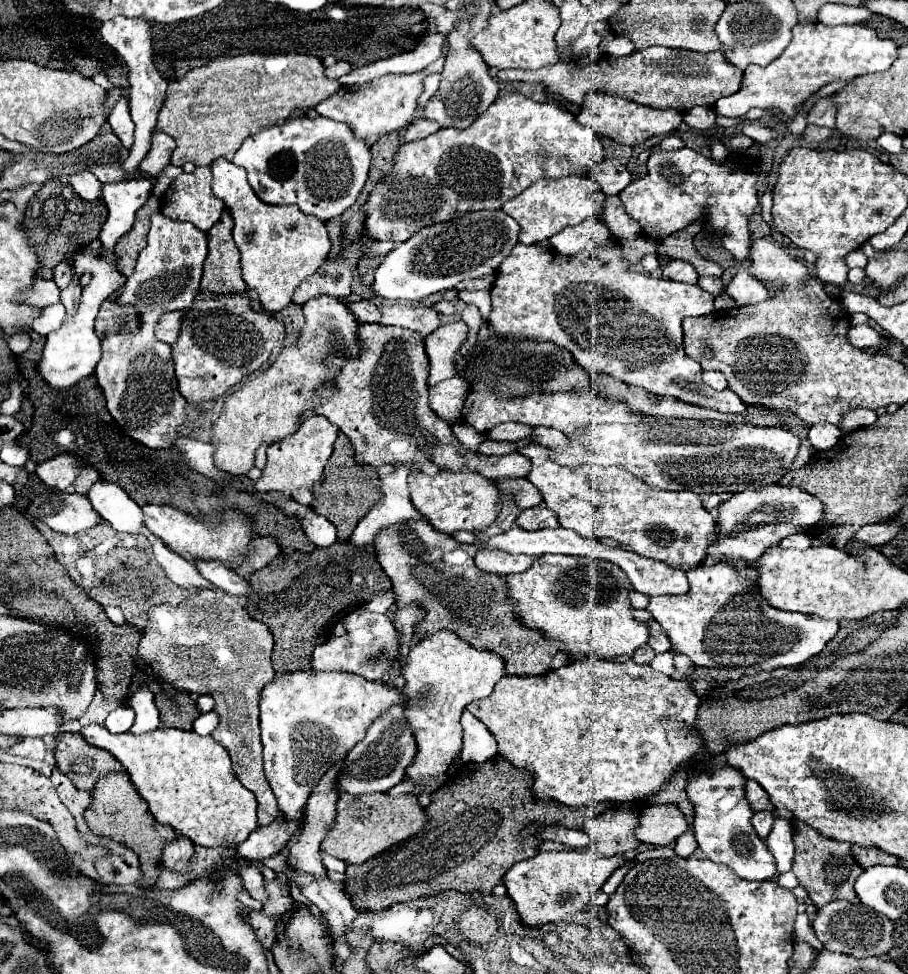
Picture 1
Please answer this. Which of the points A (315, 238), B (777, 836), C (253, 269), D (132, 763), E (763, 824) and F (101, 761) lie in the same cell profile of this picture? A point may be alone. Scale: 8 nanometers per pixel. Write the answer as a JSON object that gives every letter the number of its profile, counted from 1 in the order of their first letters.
{"A":1,"B":2,"C":1,"D":3,"E":4,"F":5}

